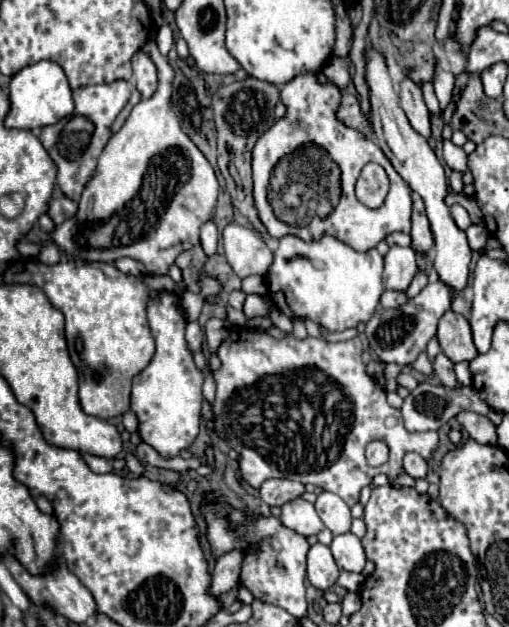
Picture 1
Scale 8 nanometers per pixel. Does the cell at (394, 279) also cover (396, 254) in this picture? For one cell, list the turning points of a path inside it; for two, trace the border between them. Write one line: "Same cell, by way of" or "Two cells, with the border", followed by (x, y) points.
Same cell, by way of (395, 267)

